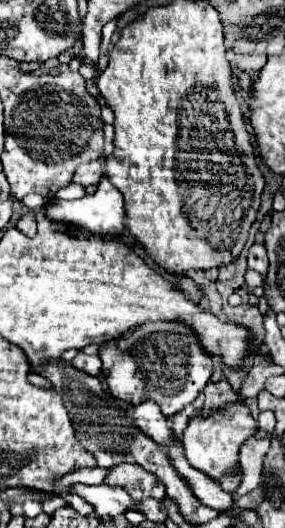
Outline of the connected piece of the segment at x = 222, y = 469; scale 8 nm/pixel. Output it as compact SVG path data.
M234 402L232 406L228 406L228 410L224 410L224 414L208 414L208 418L204 418L202 410L198 410L188 420L188 426L186 426L184 436L182 436L186 460L194 468L208 474L210 478L220 480L230 468L234 468L238 464L240 446L248 438L252 438L256 432L258 432L256 420L252 418L246 402Z

